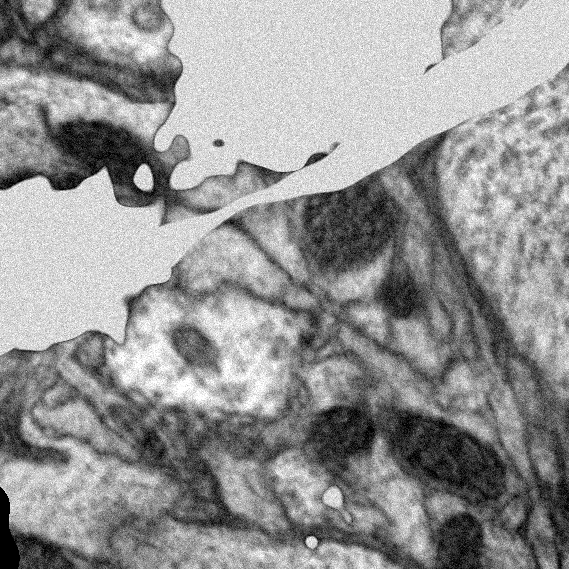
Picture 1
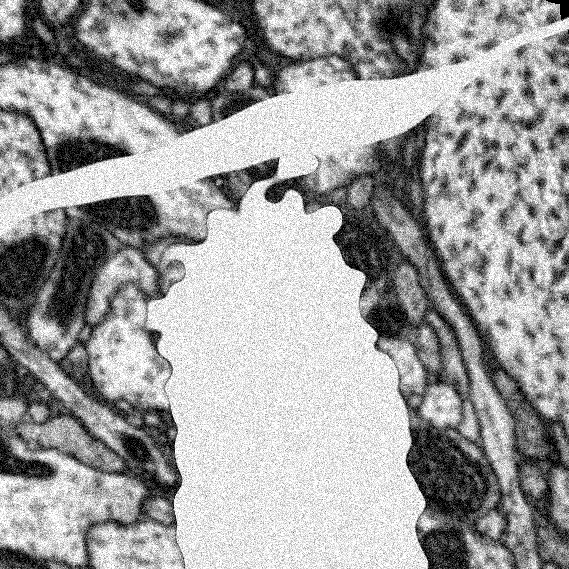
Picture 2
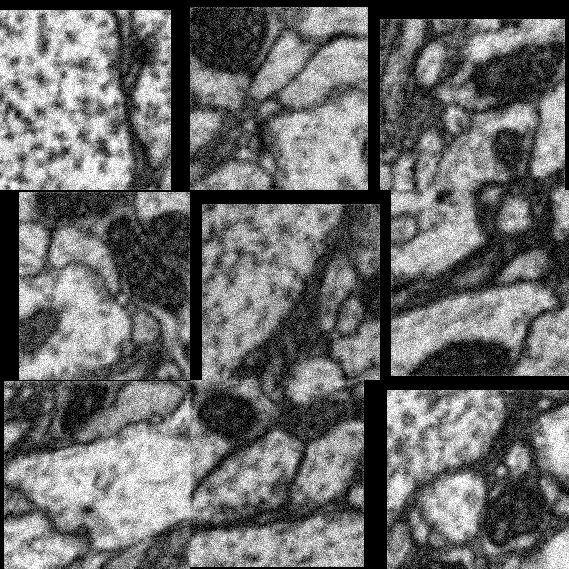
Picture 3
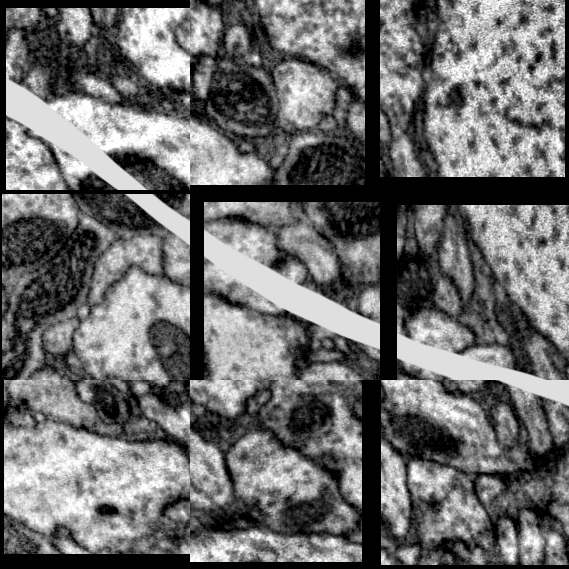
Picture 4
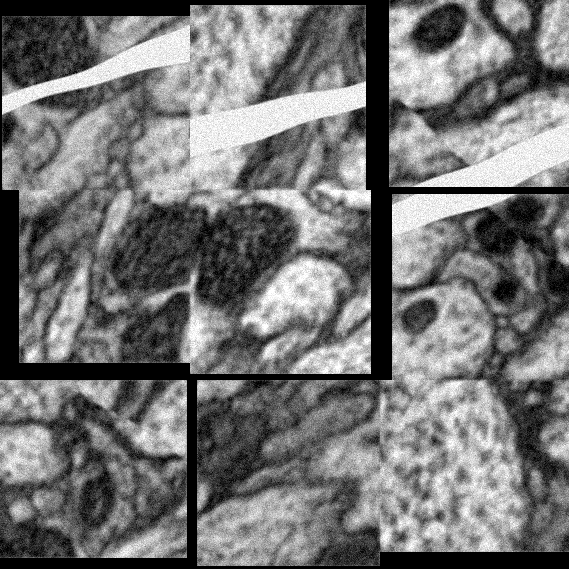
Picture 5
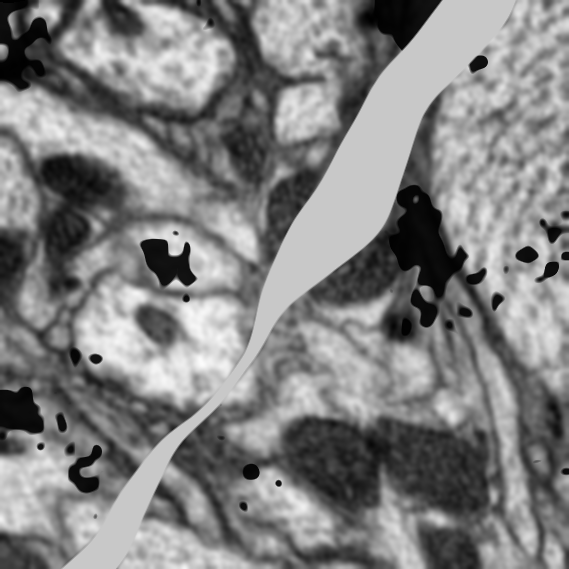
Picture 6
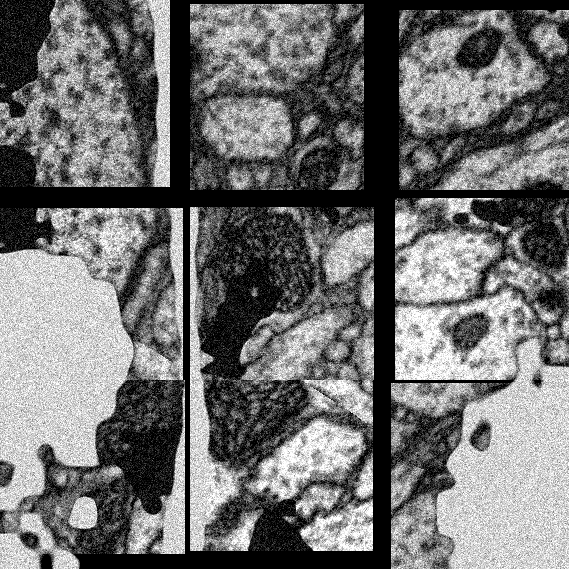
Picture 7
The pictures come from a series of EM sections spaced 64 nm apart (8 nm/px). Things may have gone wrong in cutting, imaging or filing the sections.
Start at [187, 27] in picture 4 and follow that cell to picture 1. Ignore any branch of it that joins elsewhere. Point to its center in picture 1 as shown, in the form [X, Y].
[146, 18]

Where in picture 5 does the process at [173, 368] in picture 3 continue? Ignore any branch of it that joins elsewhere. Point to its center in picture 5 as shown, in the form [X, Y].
[367, 386]

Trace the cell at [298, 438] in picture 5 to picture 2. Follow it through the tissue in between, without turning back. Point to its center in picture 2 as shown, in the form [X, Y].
[61, 432]

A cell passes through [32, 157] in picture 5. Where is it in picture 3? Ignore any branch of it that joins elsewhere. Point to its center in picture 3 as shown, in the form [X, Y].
[201, 126]

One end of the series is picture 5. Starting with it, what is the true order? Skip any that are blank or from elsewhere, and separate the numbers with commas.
5, 7, 6, 2, 1, 3, 4

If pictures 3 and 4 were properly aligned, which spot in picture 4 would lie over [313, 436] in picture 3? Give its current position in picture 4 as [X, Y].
[214, 445]

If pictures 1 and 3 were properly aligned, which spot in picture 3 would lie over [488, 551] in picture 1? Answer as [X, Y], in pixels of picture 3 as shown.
[484, 164]

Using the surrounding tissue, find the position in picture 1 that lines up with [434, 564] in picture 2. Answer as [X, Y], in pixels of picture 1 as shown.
[450, 555]

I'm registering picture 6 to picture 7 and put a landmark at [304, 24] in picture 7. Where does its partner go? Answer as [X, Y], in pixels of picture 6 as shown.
[277, 11]

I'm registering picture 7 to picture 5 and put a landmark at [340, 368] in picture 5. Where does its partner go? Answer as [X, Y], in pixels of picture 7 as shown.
[357, 535]

